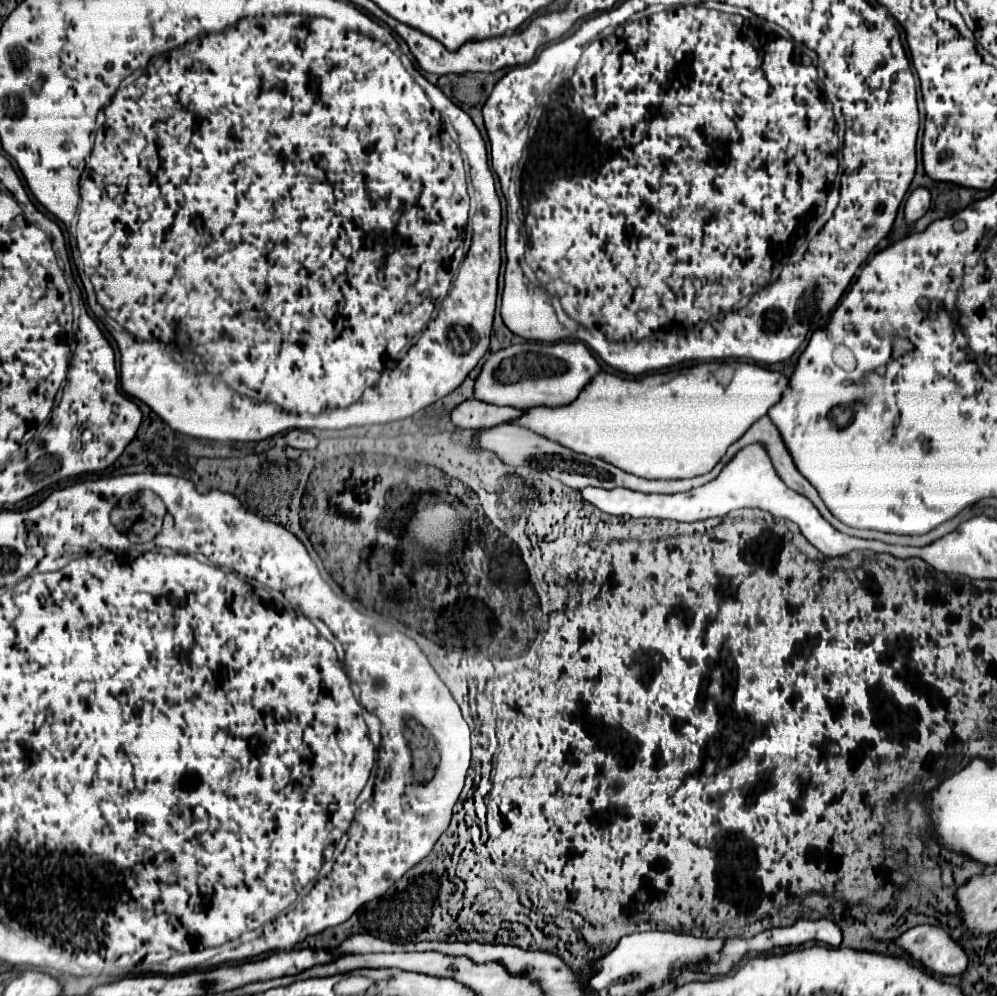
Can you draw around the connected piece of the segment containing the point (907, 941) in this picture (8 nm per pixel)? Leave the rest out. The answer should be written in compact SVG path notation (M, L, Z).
M917 925L905 931L895 943L933 973L959 975L967 969L967 953L943 927Z

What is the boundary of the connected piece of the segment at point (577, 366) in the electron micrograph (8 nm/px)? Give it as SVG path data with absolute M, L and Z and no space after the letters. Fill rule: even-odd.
M521 343L489 355L481 375L475 379L475 397L495 405L511 407L561 407L577 399L585 385L601 371L599 363L583 343Z

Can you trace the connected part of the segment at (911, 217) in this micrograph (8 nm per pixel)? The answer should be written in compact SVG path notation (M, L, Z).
M915 189L909 199L905 201L905 221L907 223L915 223L917 219L921 219L931 203L931 195L927 189Z

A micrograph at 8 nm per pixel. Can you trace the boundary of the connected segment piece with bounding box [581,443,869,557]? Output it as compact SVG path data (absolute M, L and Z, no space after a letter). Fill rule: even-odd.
M753 443L743 447L719 473L717 479L709 481L707 485L701 485L697 489L685 491L685 493L673 493L673 495L645 495L631 489L581 489L581 495L585 501L595 505L597 509L609 513L609 515L629 515L629 517L657 517L657 519L673 519L673 521L701 521L709 517L723 517L729 511L741 509L741 507L757 507L763 511L769 511L773 517L789 519L799 525L805 539L817 547L823 555L835 557L845 555L853 549L869 549L867 539L857 539L839 533L833 529L819 513L813 509L813 503L799 495L797 491L789 489L783 479L777 475L771 457L763 443Z

